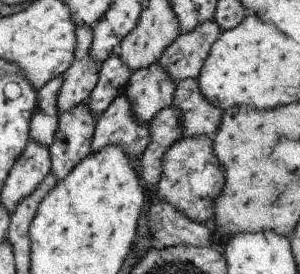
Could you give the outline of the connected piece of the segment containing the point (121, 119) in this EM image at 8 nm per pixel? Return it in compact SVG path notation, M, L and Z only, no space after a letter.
M124 93L118 94L108 107L95 117L91 139L91 151L108 144L118 144L123 152L134 159L149 142L149 125L137 120L131 111L131 103Z

